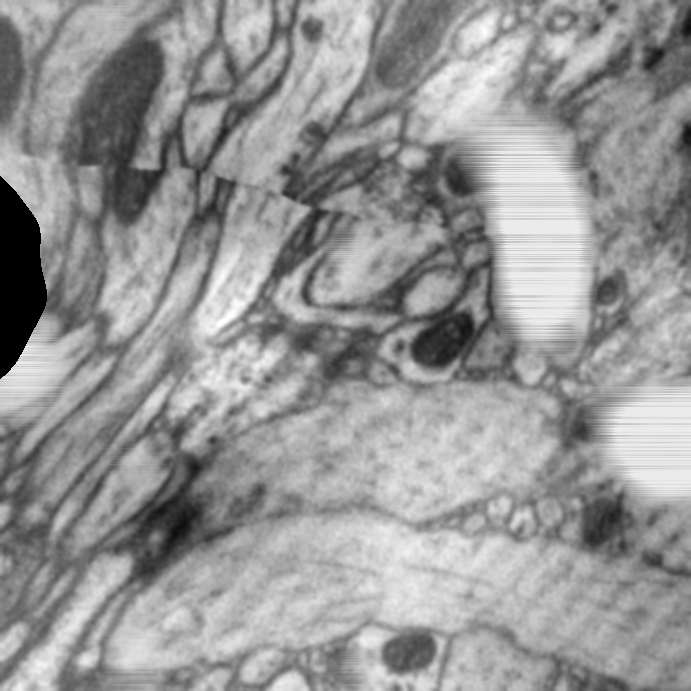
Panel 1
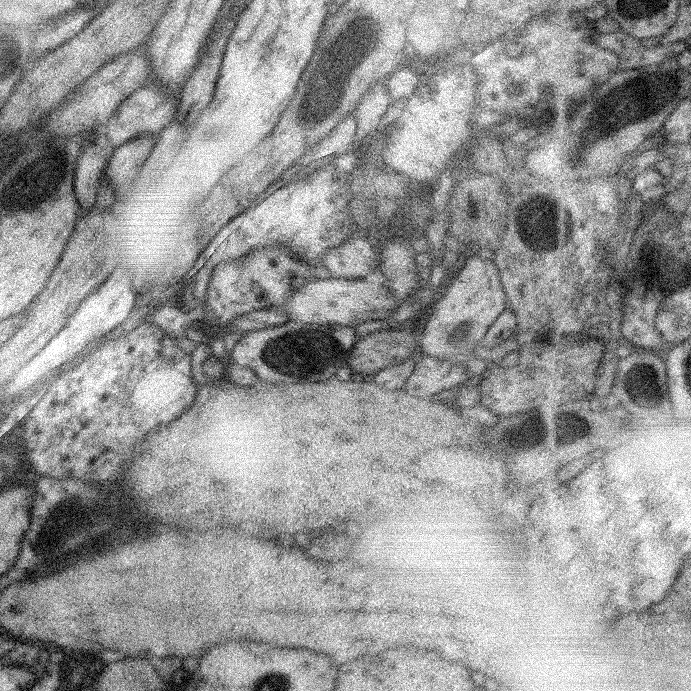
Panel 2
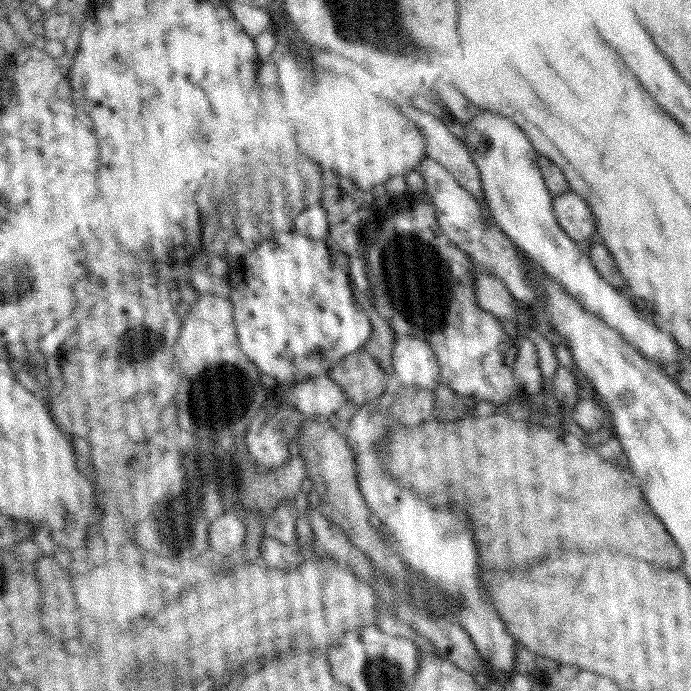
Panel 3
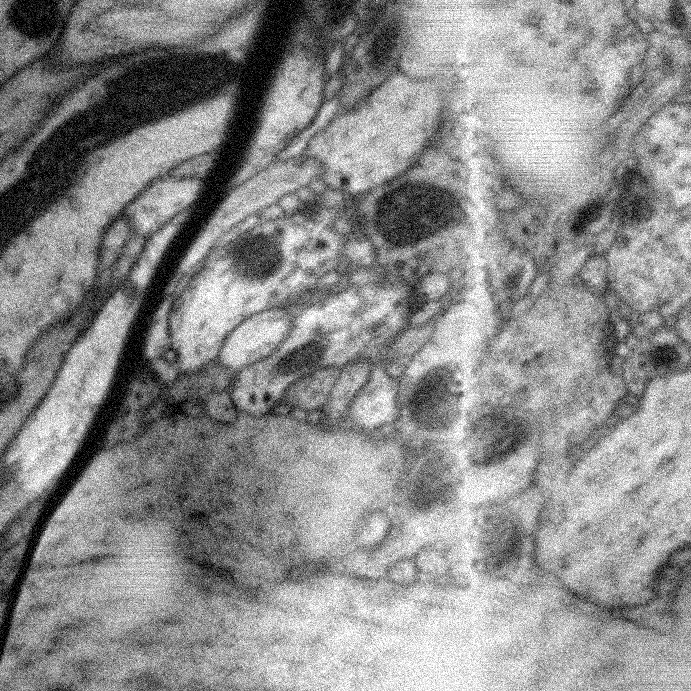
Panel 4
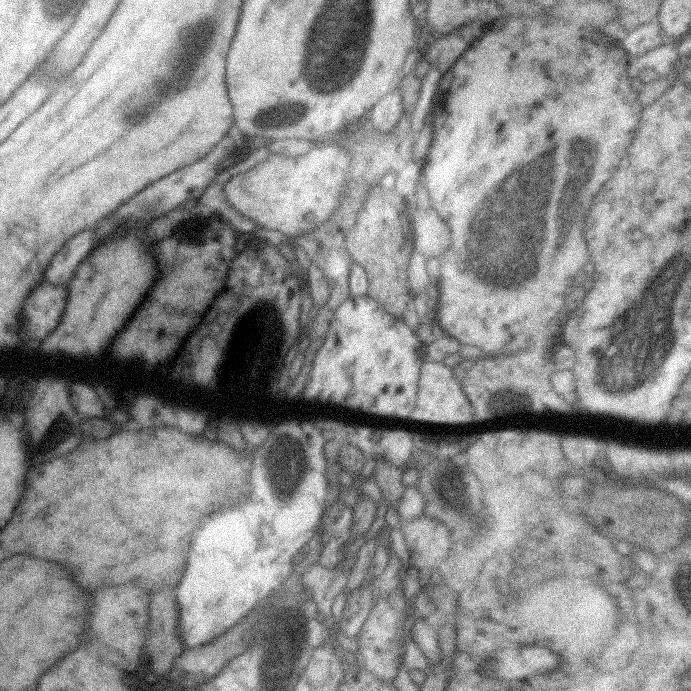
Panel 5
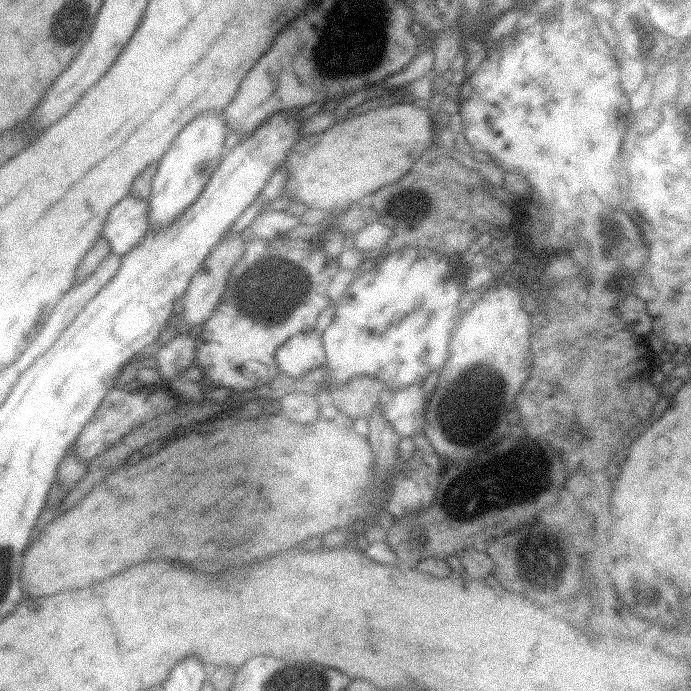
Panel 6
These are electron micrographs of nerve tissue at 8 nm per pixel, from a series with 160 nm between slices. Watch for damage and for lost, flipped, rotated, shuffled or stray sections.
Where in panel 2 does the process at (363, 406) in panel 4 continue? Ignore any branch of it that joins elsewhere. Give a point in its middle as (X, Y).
(431, 375)

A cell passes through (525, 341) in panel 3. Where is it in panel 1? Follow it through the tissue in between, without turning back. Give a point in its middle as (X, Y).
(288, 300)

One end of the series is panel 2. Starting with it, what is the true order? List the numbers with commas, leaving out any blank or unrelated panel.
2, 1, 4, 6, 3, 5

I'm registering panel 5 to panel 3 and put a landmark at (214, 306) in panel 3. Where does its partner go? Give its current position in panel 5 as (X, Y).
(439, 367)

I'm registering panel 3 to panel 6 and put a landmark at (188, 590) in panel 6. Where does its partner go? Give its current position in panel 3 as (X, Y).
(497, 576)

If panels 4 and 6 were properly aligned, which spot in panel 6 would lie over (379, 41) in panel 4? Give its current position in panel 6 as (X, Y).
(396, 70)

